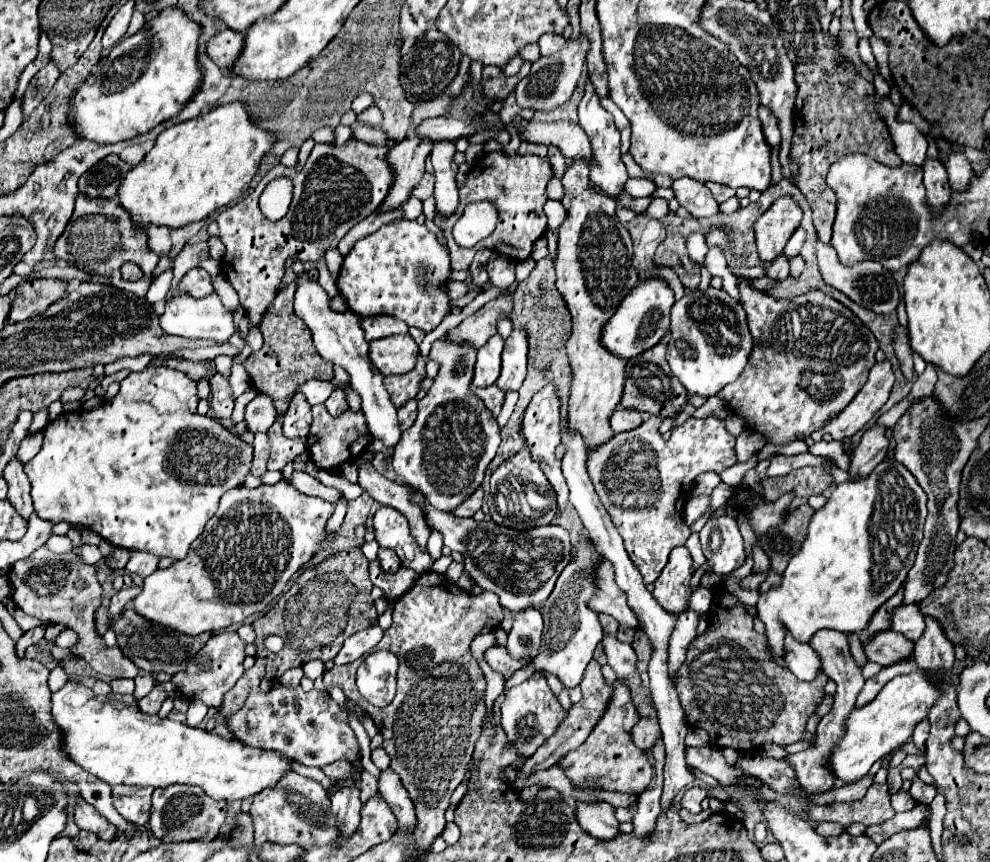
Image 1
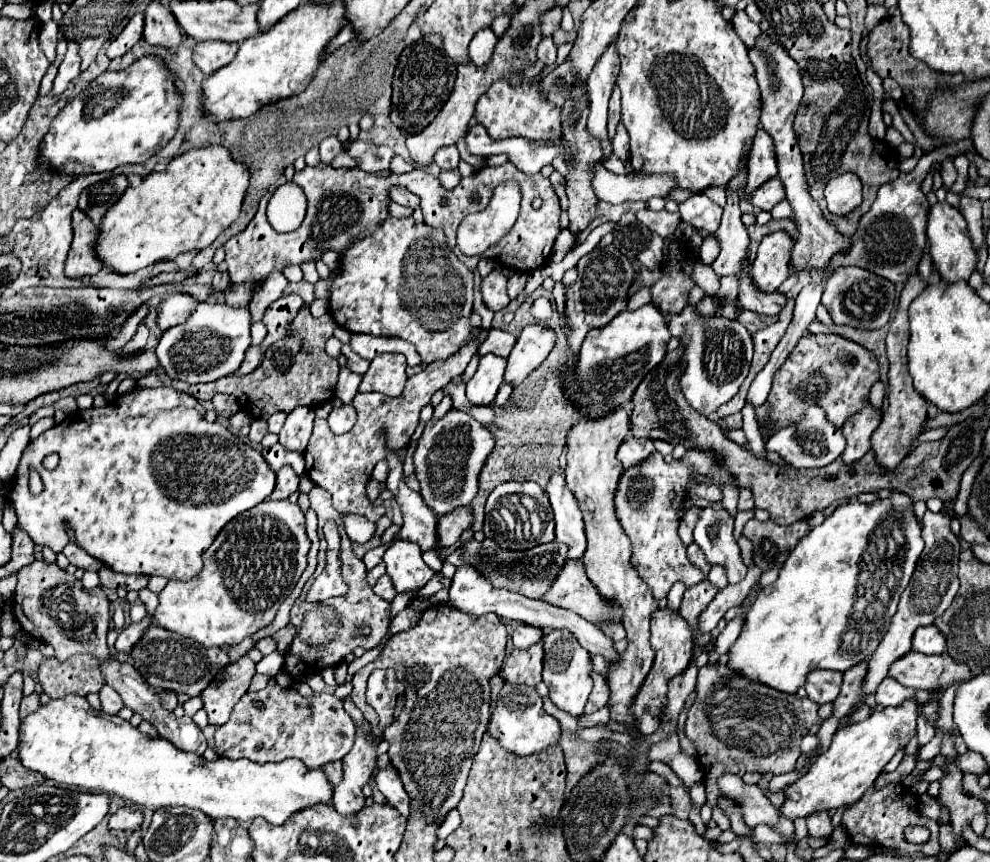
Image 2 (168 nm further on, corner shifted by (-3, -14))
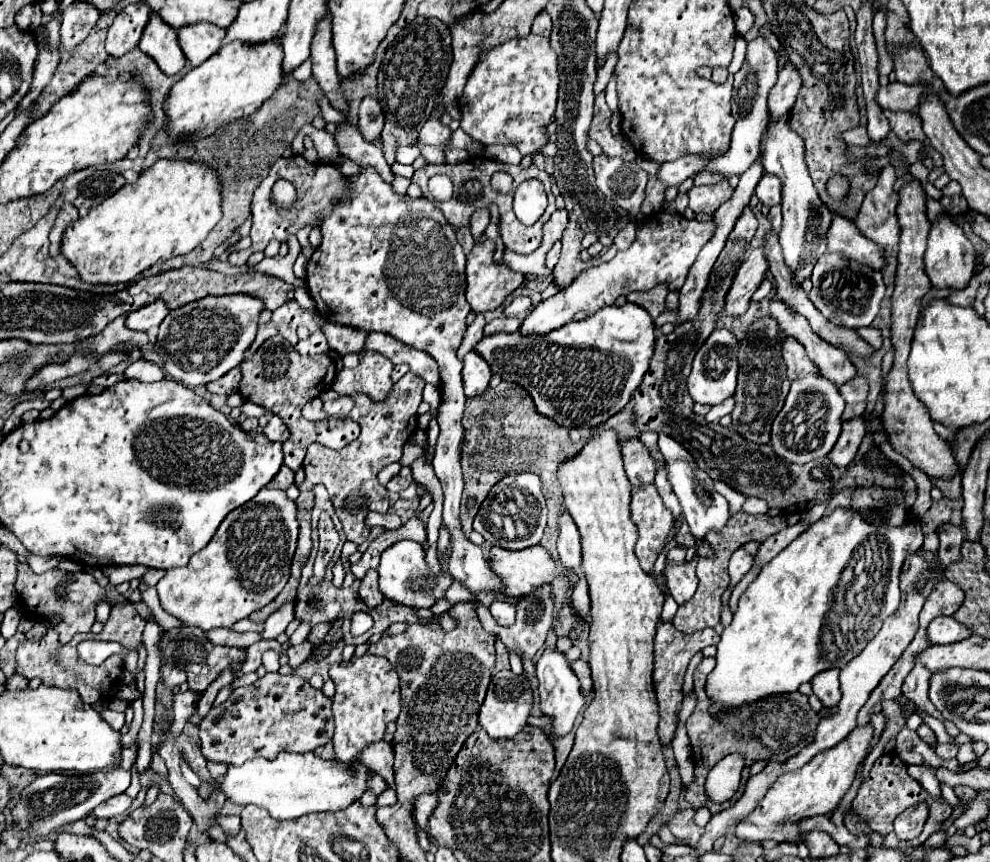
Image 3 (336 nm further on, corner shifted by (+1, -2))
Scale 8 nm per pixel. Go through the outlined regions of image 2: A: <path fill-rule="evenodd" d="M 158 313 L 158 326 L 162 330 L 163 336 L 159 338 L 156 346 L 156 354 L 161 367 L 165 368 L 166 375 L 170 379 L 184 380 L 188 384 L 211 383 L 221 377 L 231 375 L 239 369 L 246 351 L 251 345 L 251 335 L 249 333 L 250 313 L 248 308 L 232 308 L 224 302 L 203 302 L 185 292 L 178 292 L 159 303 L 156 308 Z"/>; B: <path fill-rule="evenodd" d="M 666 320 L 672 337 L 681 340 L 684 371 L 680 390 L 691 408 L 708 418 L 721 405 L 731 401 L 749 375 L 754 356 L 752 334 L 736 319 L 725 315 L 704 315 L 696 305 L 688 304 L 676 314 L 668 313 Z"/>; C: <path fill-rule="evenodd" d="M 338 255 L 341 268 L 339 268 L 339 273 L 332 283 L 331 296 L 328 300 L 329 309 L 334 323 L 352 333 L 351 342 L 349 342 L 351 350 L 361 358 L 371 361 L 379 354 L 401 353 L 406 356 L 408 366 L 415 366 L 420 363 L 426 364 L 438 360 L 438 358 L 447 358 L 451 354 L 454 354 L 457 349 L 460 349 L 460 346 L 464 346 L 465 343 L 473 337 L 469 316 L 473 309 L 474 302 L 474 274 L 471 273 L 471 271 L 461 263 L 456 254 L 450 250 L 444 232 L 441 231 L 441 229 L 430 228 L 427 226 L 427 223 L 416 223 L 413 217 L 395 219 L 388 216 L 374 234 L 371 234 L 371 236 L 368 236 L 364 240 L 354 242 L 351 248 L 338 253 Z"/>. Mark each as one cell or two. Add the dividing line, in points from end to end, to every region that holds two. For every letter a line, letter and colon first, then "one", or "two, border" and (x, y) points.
A: two, border (199, 302), (185, 321), (172, 325), (163, 331)
B: one
C: two, border (352, 333), (362, 332), (372, 335), (402, 337), (414, 346), (422, 362)

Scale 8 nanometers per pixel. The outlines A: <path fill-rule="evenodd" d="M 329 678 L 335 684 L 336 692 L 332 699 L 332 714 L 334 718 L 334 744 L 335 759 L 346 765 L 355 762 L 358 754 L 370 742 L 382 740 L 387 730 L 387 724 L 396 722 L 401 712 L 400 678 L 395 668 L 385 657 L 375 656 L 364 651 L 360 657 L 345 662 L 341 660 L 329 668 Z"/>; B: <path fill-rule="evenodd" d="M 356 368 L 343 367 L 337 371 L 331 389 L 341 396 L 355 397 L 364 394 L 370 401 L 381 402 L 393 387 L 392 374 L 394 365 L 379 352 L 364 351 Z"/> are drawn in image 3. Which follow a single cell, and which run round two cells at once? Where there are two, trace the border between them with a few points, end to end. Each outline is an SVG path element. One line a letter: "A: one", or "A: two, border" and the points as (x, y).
A: one
B: one

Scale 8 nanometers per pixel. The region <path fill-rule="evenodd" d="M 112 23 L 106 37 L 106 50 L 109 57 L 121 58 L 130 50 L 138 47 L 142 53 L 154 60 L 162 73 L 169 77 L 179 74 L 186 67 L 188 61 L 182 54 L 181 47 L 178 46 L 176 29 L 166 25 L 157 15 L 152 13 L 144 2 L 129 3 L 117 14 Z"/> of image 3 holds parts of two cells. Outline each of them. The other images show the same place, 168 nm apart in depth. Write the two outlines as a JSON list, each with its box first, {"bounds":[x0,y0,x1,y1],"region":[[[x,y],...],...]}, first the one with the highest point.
[{"bounds":[106,2,152,58],"region":[[[144,2],[129,3],[113,19],[107,33],[106,50],[109,57],[121,58],[137,49],[152,11]]]},{"bounds":[138,13,188,77],"region":[[[154,13],[144,28],[138,48],[169,77],[179,74],[188,63],[178,46],[176,29],[166,25]]]}]

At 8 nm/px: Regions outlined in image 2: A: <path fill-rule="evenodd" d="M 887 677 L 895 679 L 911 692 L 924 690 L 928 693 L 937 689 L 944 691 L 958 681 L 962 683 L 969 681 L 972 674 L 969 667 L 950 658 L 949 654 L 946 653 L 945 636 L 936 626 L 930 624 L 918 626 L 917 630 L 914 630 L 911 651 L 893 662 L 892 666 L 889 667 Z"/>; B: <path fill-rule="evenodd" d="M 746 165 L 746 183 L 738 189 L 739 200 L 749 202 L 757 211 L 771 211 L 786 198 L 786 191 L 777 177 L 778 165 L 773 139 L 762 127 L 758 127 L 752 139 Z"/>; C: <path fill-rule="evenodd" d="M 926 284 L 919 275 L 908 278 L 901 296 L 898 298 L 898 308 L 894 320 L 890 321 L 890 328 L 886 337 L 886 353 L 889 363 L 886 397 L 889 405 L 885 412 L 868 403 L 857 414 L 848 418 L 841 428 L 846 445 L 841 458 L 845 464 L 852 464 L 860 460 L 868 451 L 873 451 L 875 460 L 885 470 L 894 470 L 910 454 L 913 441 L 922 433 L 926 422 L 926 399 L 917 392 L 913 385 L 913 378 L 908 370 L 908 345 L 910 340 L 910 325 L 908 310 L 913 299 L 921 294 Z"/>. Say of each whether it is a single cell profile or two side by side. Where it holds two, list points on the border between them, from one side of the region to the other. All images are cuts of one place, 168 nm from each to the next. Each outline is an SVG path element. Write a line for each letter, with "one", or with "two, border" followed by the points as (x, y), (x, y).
A: two, border (911, 649), (925, 654), (945, 653)
B: two, border (776, 176), (774, 175), (752, 190), (748, 190), (745, 184)
C: two, border (882, 412), (881, 419), (869, 438), (870, 450)

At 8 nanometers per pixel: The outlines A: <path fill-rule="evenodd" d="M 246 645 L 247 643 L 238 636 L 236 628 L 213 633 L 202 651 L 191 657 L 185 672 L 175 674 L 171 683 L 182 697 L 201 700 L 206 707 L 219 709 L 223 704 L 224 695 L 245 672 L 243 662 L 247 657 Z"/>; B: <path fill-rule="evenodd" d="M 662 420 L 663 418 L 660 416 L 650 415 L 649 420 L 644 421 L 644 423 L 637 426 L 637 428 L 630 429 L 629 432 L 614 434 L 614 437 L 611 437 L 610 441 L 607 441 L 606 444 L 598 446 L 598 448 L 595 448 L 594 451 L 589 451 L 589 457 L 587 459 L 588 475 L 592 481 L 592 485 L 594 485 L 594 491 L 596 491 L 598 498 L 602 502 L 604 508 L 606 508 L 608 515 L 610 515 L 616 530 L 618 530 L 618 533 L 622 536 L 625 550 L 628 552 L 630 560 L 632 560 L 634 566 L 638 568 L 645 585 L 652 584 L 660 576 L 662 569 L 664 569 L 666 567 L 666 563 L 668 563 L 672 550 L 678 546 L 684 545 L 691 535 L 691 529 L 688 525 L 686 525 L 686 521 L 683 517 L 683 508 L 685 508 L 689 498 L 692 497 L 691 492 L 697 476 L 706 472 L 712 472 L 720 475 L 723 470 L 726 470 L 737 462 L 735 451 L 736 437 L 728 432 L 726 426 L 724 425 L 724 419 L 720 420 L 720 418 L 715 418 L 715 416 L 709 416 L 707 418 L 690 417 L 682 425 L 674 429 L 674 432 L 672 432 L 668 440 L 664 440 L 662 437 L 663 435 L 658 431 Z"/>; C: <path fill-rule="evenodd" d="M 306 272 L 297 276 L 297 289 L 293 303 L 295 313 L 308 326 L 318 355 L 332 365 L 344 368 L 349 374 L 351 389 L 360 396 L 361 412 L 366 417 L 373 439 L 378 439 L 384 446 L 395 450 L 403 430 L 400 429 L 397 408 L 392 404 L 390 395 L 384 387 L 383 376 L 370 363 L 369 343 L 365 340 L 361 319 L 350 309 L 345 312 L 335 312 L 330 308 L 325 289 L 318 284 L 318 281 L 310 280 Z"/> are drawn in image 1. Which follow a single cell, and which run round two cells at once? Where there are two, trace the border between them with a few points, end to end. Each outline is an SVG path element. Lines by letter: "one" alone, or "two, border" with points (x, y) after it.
A: one
B: one
C: one

